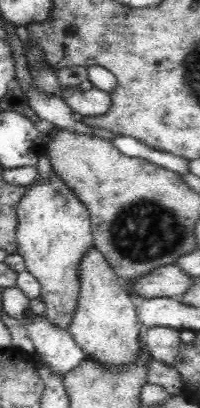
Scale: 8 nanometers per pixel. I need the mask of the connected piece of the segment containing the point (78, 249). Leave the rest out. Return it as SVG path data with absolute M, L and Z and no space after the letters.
M54 172L35 179L19 199L16 240L18 253L23 256L26 271L41 284L40 298L45 302L46 318L59 327L67 327L75 311L79 291L79 261L85 249L94 243L90 213L72 189Z

